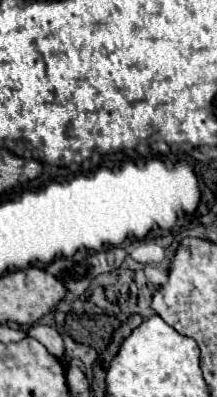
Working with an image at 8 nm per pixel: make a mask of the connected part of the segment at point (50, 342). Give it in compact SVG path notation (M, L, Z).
M35 324L35 326L27 328L25 332L27 332L27 336L39 340L39 342L41 342L53 356L57 356L57 358L63 358L63 356L65 356L65 348L63 348L63 340L61 340L59 330L49 328L49 326Z

